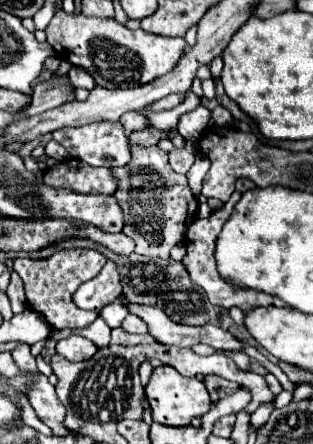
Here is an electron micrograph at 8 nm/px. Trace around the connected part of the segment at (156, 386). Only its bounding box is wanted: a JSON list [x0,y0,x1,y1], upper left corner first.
[145,365,211,427]

